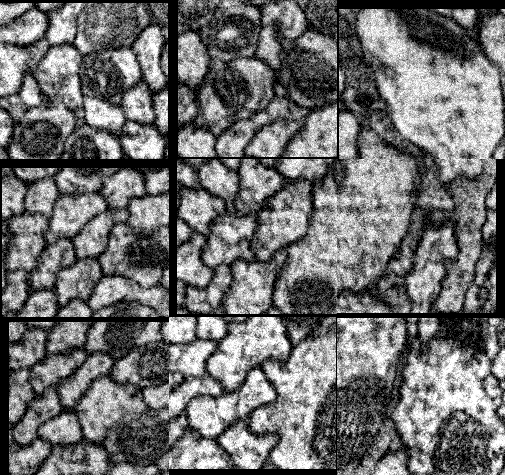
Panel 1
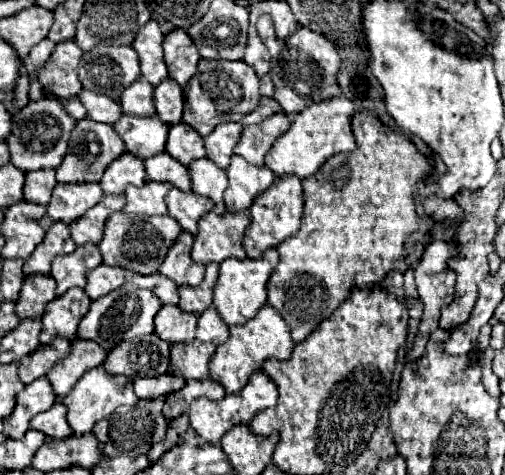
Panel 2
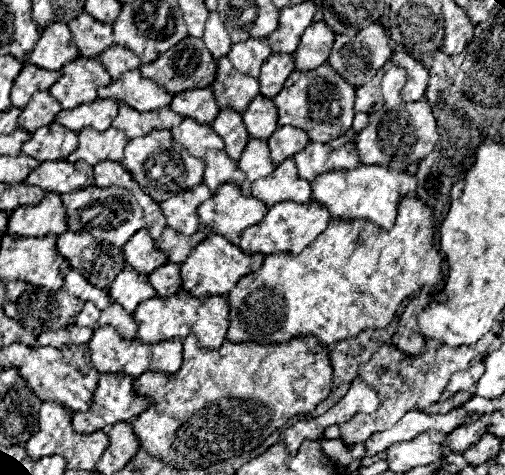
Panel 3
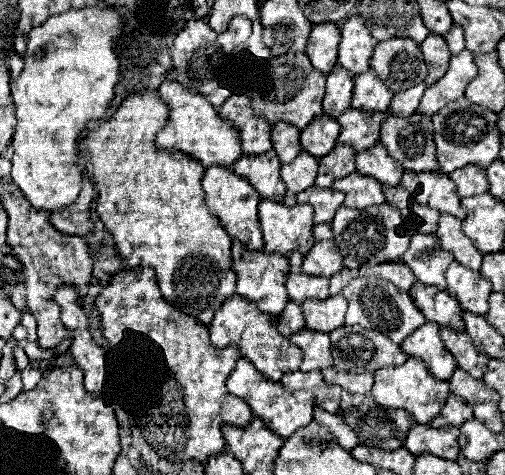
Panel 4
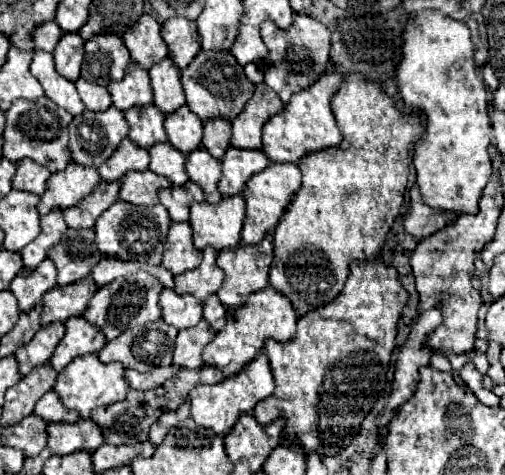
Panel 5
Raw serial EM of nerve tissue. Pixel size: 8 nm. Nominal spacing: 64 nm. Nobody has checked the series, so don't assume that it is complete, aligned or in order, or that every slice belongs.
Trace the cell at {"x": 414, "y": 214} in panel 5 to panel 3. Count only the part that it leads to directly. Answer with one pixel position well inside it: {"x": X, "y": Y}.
{"x": 407, "y": 339}

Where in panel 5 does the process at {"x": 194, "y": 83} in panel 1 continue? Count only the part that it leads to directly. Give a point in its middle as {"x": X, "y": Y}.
{"x": 181, "y": 37}

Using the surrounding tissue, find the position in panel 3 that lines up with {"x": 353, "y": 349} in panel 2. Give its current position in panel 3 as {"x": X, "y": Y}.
{"x": 260, "y": 387}

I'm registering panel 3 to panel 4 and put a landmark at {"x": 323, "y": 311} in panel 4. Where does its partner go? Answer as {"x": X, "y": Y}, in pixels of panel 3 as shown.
{"x": 151, "y": 250}

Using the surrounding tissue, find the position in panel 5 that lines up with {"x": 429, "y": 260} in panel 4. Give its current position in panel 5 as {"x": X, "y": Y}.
{"x": 75, "y": 260}

